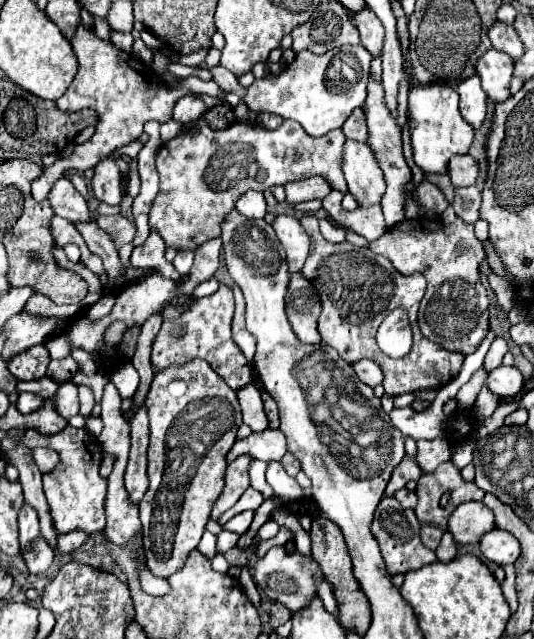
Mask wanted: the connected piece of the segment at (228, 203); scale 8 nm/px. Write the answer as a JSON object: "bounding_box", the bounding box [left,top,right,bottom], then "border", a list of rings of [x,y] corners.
{"bounding_box":[149,117,348,251],"border":[[[201,117],[193,123],[193,127],[189,127],[189,131],[167,141],[157,153],[159,193],[149,213],[149,227],[151,231],[157,231],[161,235],[167,247],[195,251],[205,241],[219,237],[221,217],[225,217],[235,207],[235,201],[249,189],[265,191],[273,185],[285,185],[289,181],[321,175],[329,181],[331,189],[337,189],[345,195],[348,193],[348,187],[341,171],[343,143],[345,135],[341,129],[335,129],[323,137],[311,137],[305,133],[305,129],[301,129],[301,125],[297,125],[297,121],[283,121],[281,127],[275,131],[269,131],[257,123],[233,123],[223,131],[213,131]]]}

